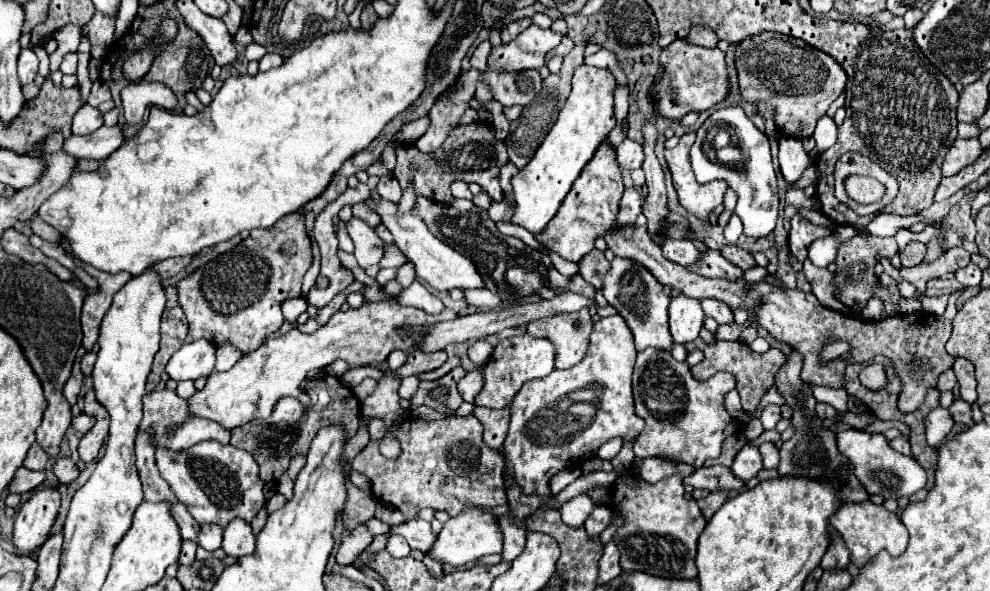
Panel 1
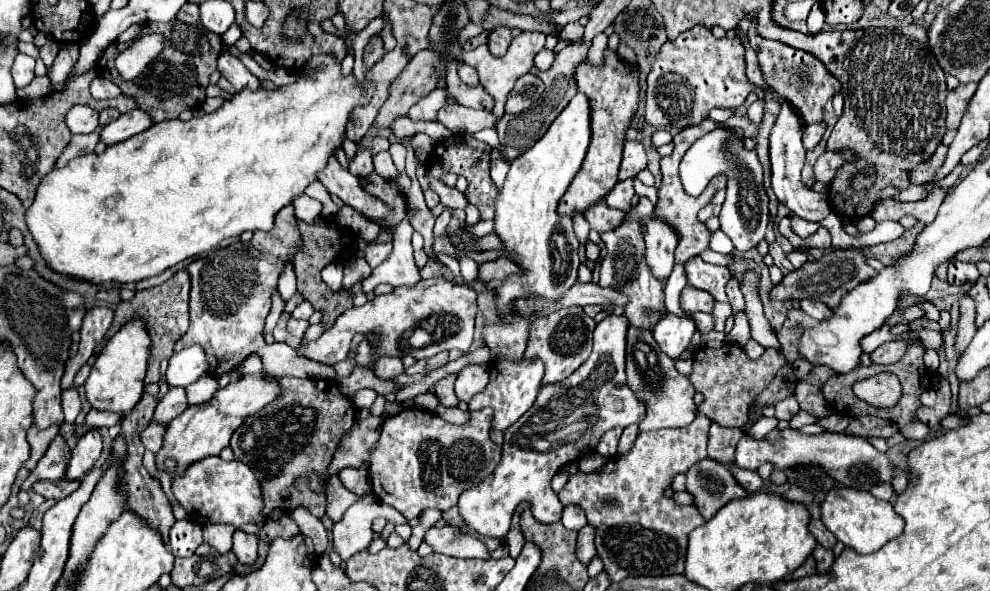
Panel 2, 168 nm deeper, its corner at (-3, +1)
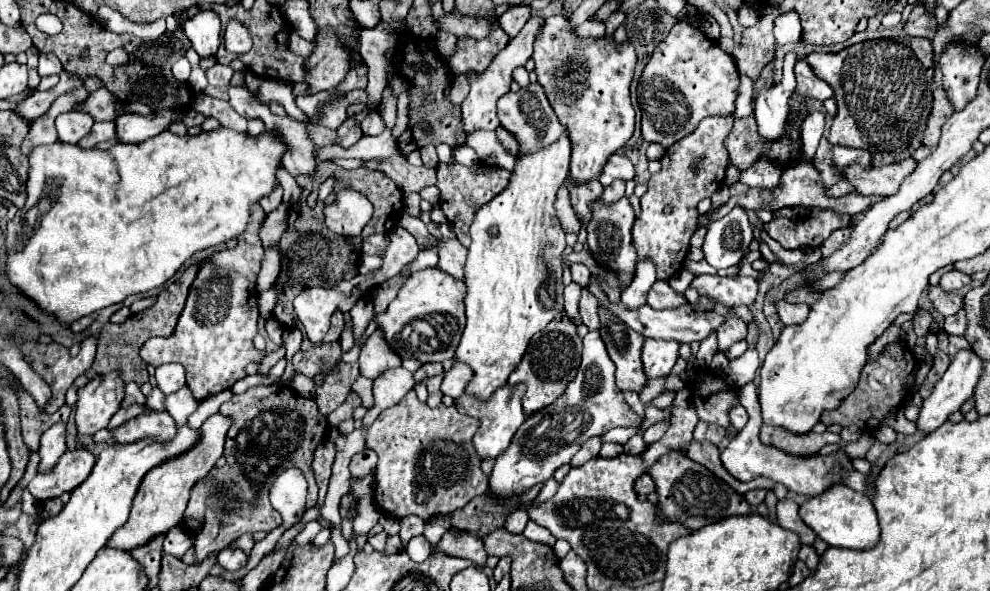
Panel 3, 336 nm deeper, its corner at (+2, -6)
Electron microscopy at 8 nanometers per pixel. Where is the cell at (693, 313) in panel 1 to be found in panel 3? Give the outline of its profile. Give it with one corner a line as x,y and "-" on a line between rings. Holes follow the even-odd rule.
646,338
642,346
642,366
646,378
666,378
678,360
678,342

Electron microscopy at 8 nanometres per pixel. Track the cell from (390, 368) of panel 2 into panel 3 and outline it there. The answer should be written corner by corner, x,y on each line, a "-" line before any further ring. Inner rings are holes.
374,330
368,336
366,344
360,350
358,362
360,362
360,374
366,376
366,378
370,378
370,380
378,378
388,368
396,368
396,366
402,364
400,356
394,354
390,350
388,342
384,340
382,330

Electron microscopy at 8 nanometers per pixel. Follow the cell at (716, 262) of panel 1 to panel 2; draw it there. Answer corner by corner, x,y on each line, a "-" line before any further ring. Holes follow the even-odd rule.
737,277
729,279
729,283
727,283
727,297
729,297
729,303
731,303
731,307
733,307
733,313
745,309
745,299
743,299
743,293
741,293
741,289
739,289

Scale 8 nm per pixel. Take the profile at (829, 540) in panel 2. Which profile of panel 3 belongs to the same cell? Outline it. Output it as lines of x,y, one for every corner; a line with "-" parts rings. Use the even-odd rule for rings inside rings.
780,500
776,504
776,514
778,514
778,524
786,530
792,530
798,534
802,544
812,544
816,540
816,534
800,520
798,516
798,504
794,500

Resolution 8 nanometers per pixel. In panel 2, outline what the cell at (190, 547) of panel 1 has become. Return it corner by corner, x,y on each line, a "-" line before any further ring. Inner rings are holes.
195,519
175,521
169,535
169,549
175,557
191,557
201,543
201,525

